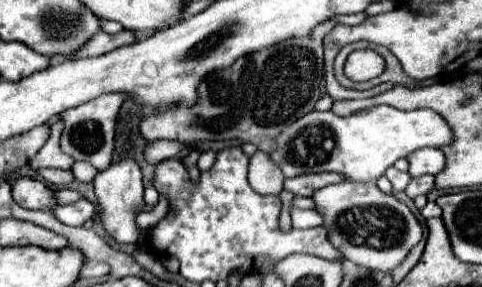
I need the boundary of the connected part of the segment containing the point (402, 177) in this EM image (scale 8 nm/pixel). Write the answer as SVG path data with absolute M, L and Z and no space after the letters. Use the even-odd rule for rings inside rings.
M389 167L389 169L385 171L385 177L391 181L391 185L393 185L393 189L395 189L395 191L403 191L403 189L409 185L409 181L411 181L409 173L397 171L395 167Z

